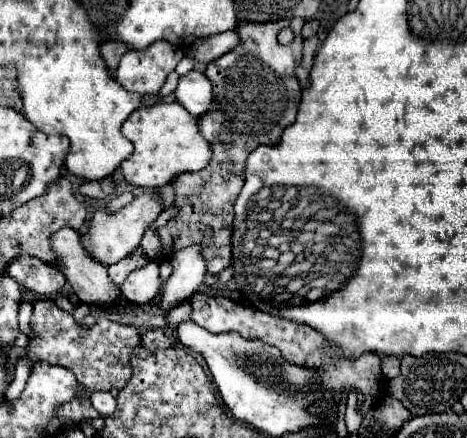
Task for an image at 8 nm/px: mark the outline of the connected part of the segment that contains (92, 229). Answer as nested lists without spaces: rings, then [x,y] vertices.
[[[149,189],[143,191],[139,197],[133,199],[133,203],[125,205],[119,211],[109,211],[105,205],[101,205],[95,209],[95,213],[89,221],[89,229],[85,233],[81,233],[81,245],[95,261],[99,261],[103,265],[113,265],[119,259],[127,257],[141,243],[145,229],[149,227],[149,223],[153,223],[157,219],[157,215],[161,211],[163,211],[161,199]]]

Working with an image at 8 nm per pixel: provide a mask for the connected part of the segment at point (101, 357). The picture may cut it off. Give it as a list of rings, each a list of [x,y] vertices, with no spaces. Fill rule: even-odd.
[[[53,297],[37,299],[33,303],[31,317],[33,339],[29,341],[29,357],[37,361],[47,361],[51,365],[67,367],[75,373],[77,381],[87,387],[89,393],[109,391],[111,387],[123,389],[129,381],[129,353],[141,345],[139,329],[133,325],[115,323],[109,319],[97,319],[93,327],[81,327],[75,323],[73,315],[59,309]]]

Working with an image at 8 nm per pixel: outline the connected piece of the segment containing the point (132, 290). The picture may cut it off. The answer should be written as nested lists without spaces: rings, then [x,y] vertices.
[[[151,259],[145,267],[139,267],[139,271],[133,271],[127,275],[127,279],[119,287],[121,297],[127,303],[133,305],[143,305],[155,301],[155,297],[161,291],[161,281],[159,281],[159,263]]]

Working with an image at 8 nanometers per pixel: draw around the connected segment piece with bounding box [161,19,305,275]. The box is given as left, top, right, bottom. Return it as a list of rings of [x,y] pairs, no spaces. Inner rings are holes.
[[[303,19],[277,21],[277,23],[245,23],[239,21],[243,39],[239,47],[211,61],[205,75],[213,83],[213,103],[205,115],[197,117],[201,135],[209,141],[213,157],[203,171],[175,175],[171,185],[175,189],[177,213],[161,227],[161,241],[169,241],[169,251],[185,249],[199,243],[201,229],[213,227],[215,237],[209,247],[203,249],[207,273],[217,275],[231,263],[231,227],[233,227],[233,203],[245,183],[245,161],[249,153],[261,143],[277,143],[281,137],[281,115],[283,129],[297,117],[297,97],[301,99],[301,87],[295,77],[295,67],[301,61],[301,27]],[[283,27],[291,27],[297,39],[297,55],[291,45],[281,45],[277,33]],[[255,33],[255,35],[243,35]]]

